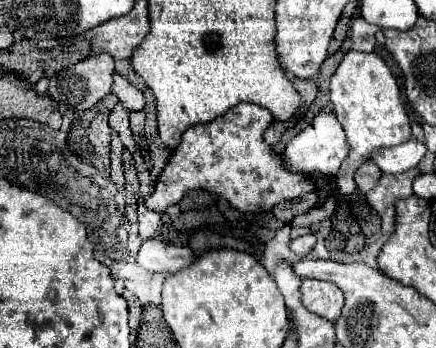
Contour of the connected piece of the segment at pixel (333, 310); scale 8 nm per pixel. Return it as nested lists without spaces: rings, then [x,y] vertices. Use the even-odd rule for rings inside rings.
[[[302,279],[300,293],[302,293],[302,297],[300,297],[302,305],[308,311],[336,323],[336,319],[340,317],[342,303],[344,303],[344,297],[336,285],[332,285],[330,281]]]

